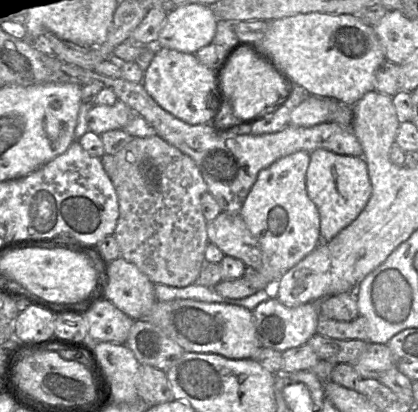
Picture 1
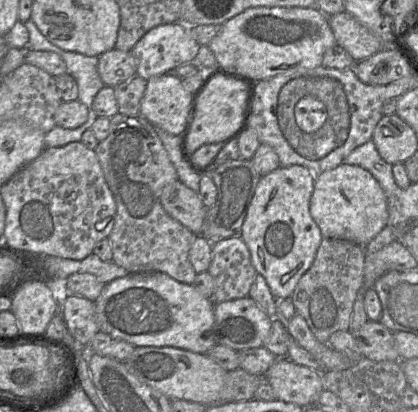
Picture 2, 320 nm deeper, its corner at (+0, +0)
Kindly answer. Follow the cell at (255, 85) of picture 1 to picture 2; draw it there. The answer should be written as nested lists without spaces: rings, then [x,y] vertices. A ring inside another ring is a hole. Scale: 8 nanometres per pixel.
[[[217,75],[206,86],[199,88],[190,125],[182,144],[183,158],[189,160],[191,155],[204,144],[220,143],[231,137],[241,124],[246,98],[246,84],[223,75]]]

